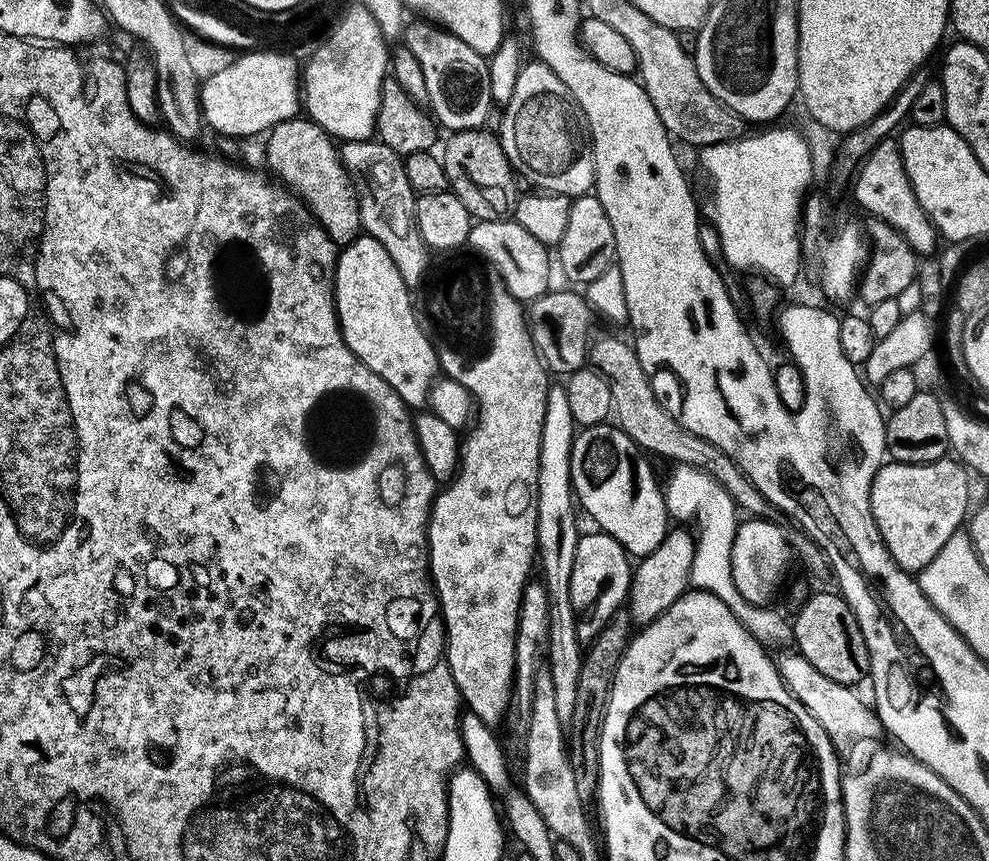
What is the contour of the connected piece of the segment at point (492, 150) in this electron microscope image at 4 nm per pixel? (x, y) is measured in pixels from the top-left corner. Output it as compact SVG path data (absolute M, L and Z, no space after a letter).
M483 128L453 133L442 155L449 189L478 222L505 219L515 209L518 199L515 169L506 158L499 137L488 131Z

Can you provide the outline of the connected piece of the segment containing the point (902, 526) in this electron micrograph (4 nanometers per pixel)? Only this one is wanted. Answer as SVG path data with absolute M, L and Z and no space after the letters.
M952 458L930 464L888 462L881 468L872 487L872 513L888 548L888 556L898 567L913 574L921 573L937 558L951 536L965 527L964 519L968 516L968 476L969 469Z

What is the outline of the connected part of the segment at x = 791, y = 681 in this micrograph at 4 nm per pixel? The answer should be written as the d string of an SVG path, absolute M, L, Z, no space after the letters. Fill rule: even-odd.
M801 654L779 657L778 667L780 676L784 679L784 685L791 690L794 698L798 698L798 702L802 702L802 706L806 706L806 710L810 710L810 714L825 728L833 741L850 746L859 740L876 742L880 740L879 736L885 735L880 717L869 705L868 708L864 705L864 700L855 687L840 685L826 678L825 674L820 674L819 670Z

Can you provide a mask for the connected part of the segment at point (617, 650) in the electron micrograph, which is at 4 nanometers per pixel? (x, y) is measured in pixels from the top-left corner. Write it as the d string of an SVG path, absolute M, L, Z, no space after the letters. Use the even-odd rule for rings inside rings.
M618 614L596 635L595 640L587 645L583 653L584 665L581 666L581 678L578 681L578 702L575 703L574 718L567 737L568 750L572 754L574 778L578 782L578 794L585 806L591 805L598 796L600 739L602 738L604 715L608 709L612 684L616 680L616 671L633 639L634 625L631 615Z

